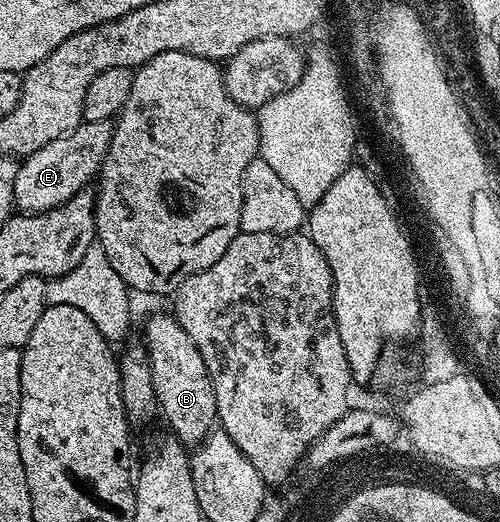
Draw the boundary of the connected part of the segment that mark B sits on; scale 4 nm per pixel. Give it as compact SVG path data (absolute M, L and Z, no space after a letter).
M165 311L155 314L146 323L143 348L149 355L157 408L169 424L168 432L186 447L200 445L213 432L218 419L215 387L211 383L207 363L203 363L203 355L199 355L199 347L195 347L191 335L179 327L172 312Z

